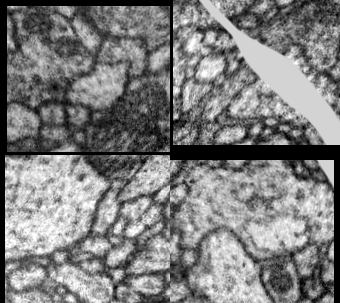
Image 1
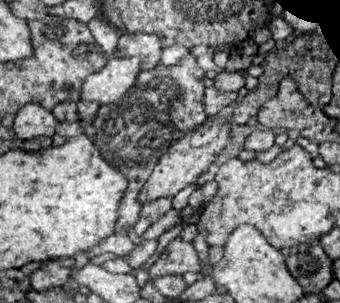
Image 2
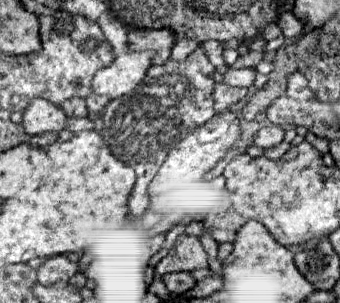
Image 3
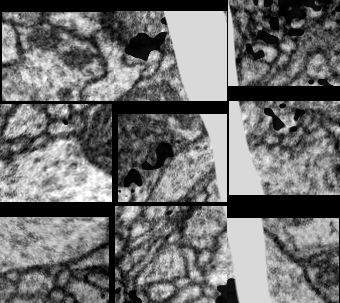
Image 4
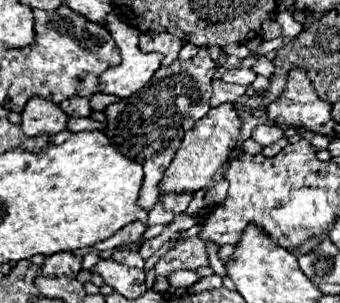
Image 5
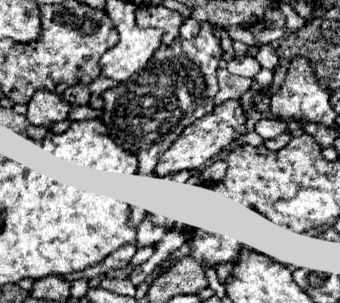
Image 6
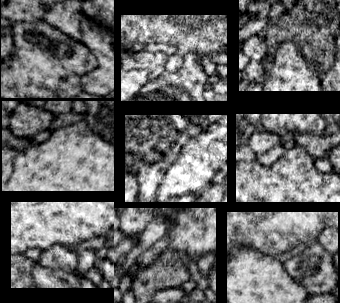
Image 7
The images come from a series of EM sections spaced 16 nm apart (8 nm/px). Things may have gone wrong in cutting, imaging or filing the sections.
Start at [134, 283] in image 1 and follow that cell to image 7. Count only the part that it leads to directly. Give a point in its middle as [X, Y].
[165, 296]

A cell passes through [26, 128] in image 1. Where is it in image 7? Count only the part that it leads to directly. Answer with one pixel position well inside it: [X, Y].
[29, 119]

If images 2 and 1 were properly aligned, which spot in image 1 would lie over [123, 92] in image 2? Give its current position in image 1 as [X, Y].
[115, 100]

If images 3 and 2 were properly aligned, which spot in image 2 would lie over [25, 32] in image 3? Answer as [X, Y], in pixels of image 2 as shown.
[15, 38]

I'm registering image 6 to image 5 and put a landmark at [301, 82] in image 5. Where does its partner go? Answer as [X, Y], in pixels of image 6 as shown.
[302, 72]

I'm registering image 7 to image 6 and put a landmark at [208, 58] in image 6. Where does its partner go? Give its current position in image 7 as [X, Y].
[194, 84]

